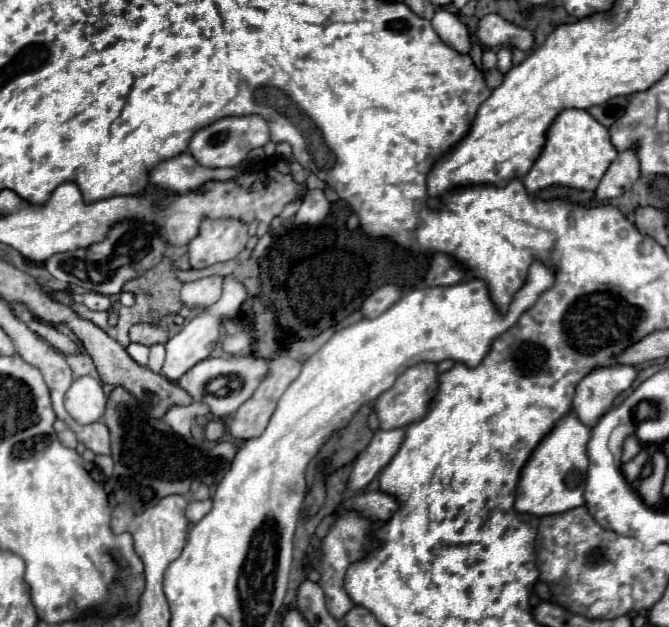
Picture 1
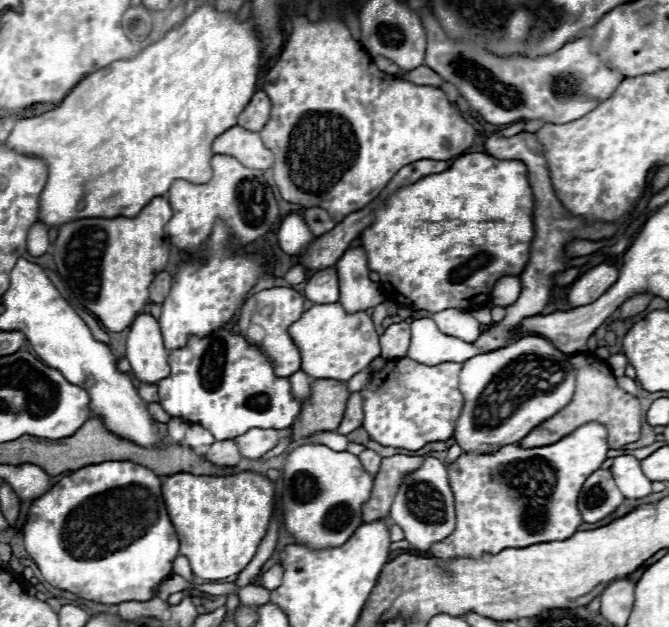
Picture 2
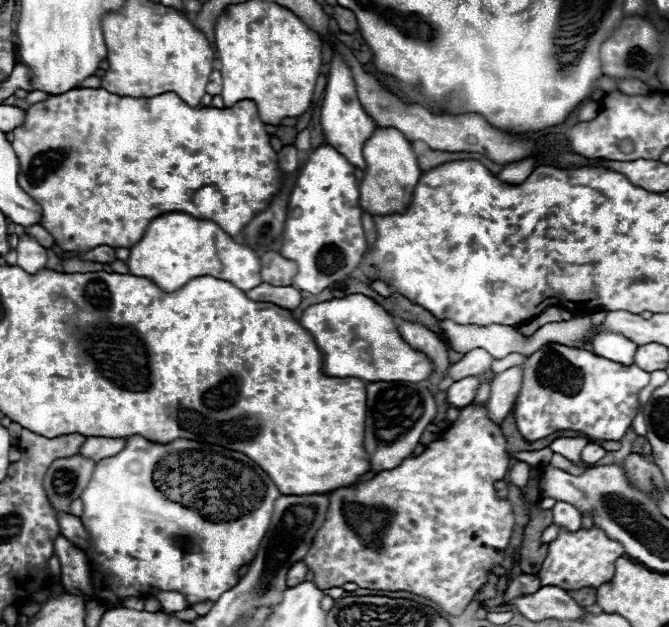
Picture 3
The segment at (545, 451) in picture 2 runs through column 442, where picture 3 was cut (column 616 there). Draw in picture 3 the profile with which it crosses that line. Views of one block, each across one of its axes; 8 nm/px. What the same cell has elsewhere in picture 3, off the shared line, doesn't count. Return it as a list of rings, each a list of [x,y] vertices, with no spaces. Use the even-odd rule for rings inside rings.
[[[596,526],[580,528],[576,532],[560,528],[556,540],[548,544],[548,554],[542,562],[538,576],[542,586],[558,586],[566,592],[580,588],[598,588],[612,580],[614,562],[622,554],[624,554],[624,546],[618,540],[608,538],[606,532]]]

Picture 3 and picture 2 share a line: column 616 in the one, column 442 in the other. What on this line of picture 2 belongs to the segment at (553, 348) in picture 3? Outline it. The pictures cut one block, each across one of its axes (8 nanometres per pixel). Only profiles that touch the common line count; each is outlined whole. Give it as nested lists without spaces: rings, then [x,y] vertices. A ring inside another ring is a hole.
[[[410,358],[390,360],[380,372],[370,374],[370,384],[360,392],[364,396],[364,428],[382,446],[420,450],[430,442],[448,440],[454,434],[464,398],[458,390],[462,364],[446,362],[424,366]]]

